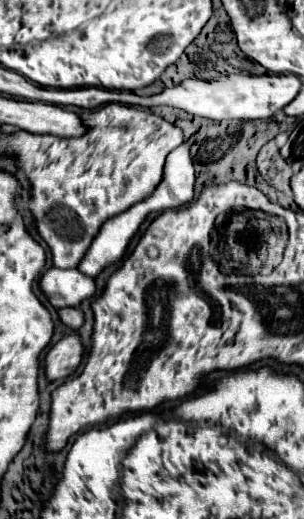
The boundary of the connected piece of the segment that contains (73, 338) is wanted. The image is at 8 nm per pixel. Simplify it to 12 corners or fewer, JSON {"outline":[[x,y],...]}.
{"outline":[[78,335],[50,347],[44,373],[50,381],[70,377],[84,359]]}

